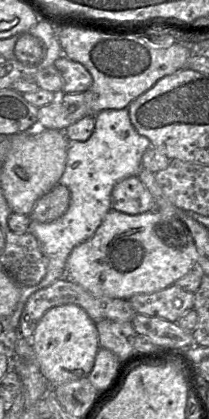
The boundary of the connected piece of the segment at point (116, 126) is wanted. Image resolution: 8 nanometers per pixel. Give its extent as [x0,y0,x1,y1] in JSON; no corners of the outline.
[19,108,151,308]

